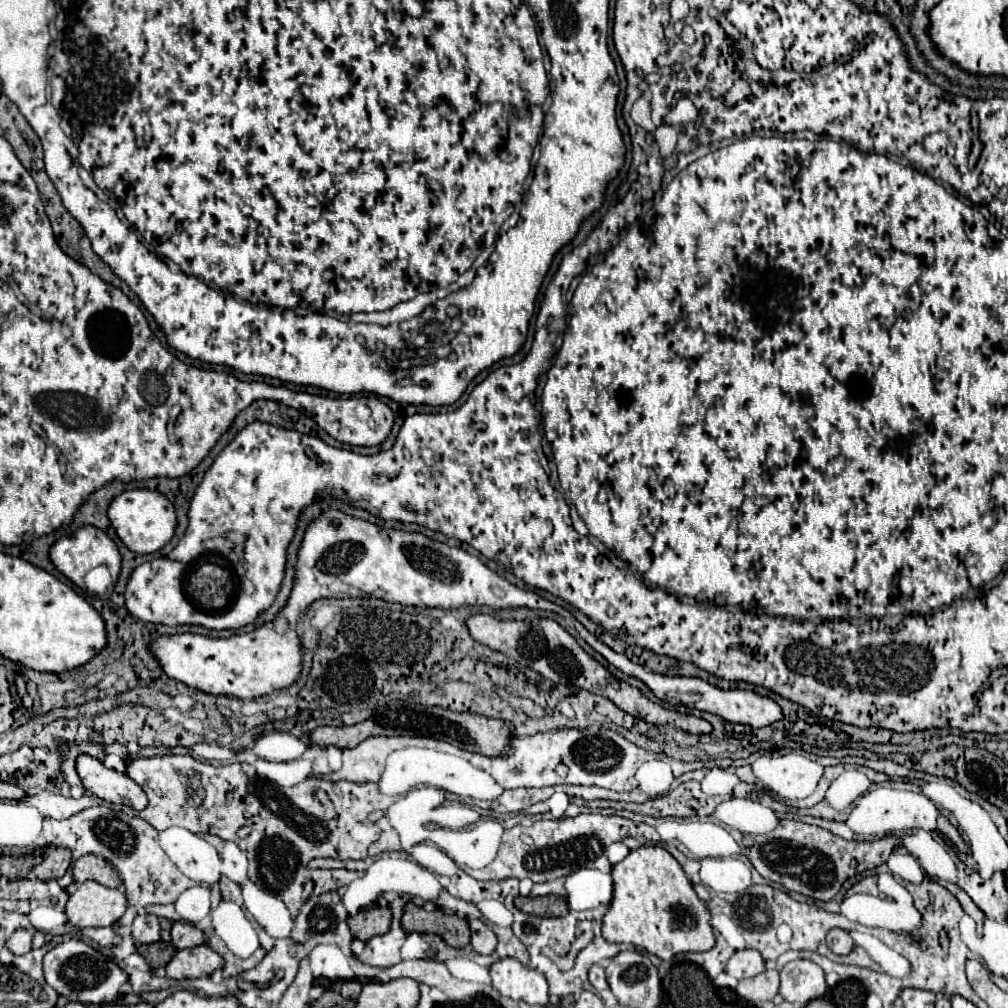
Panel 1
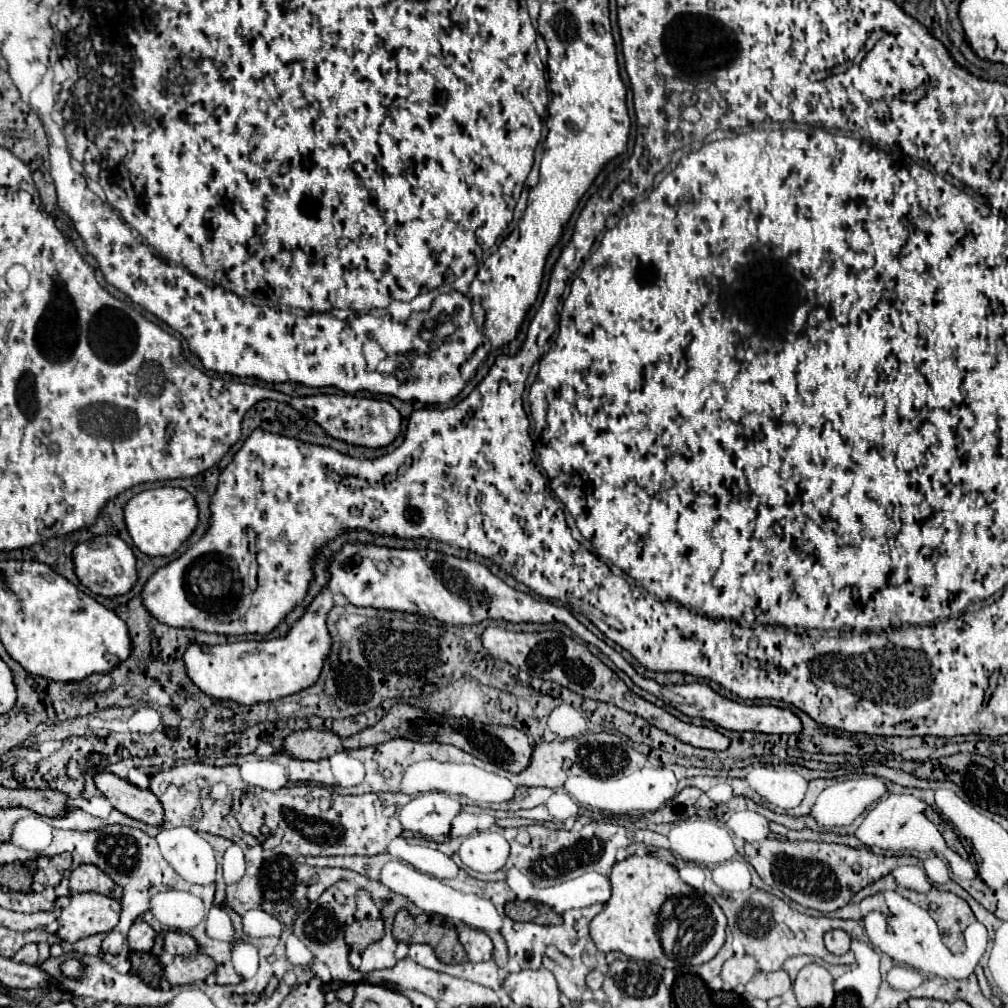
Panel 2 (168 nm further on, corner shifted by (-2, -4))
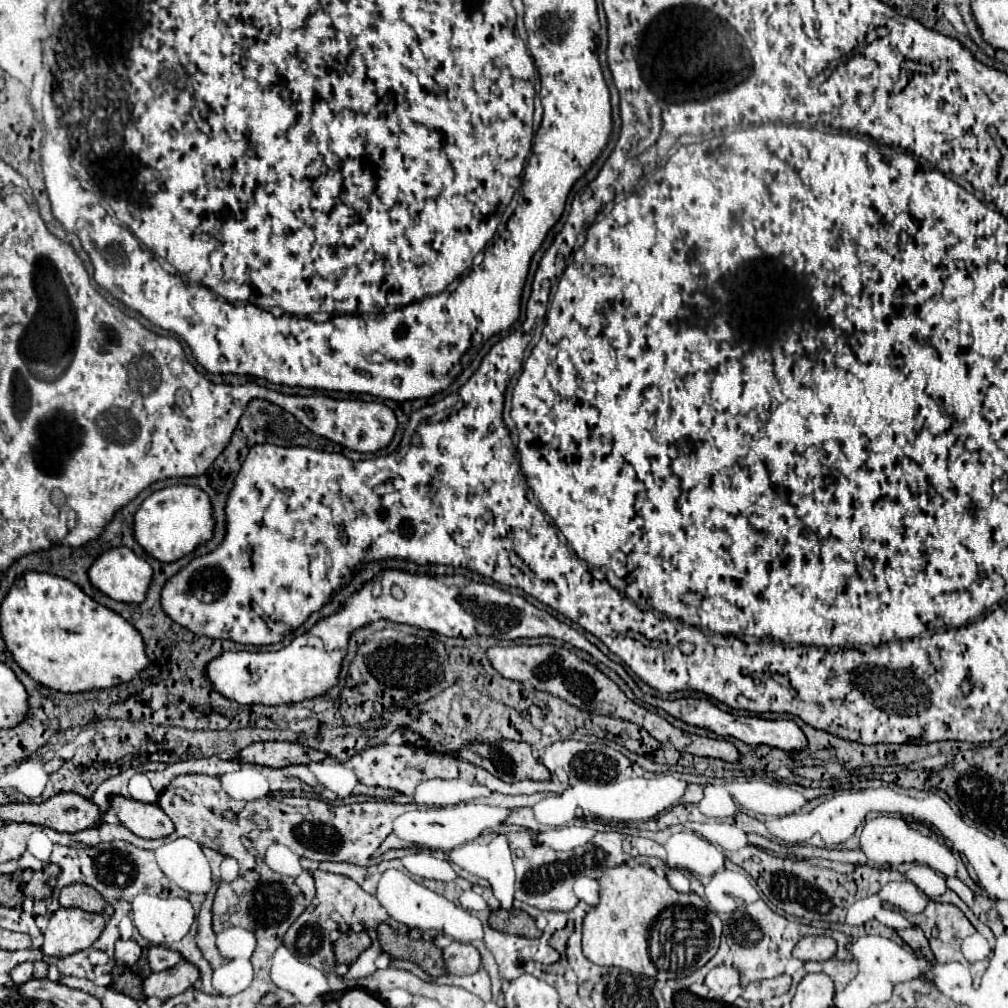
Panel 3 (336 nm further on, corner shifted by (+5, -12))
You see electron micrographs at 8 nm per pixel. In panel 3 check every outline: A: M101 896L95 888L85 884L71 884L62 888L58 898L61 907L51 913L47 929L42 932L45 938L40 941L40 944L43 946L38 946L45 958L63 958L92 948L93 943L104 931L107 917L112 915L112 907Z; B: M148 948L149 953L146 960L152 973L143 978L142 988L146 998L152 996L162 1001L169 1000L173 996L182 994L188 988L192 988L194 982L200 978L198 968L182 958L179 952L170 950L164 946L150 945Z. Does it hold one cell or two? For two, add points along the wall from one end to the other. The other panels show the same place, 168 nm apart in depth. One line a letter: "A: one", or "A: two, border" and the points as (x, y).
A: two, border (61, 907), (79, 907), (86, 911), (101, 913), (107, 916)
B: two, border (183, 960), (168, 969), (152, 972)

